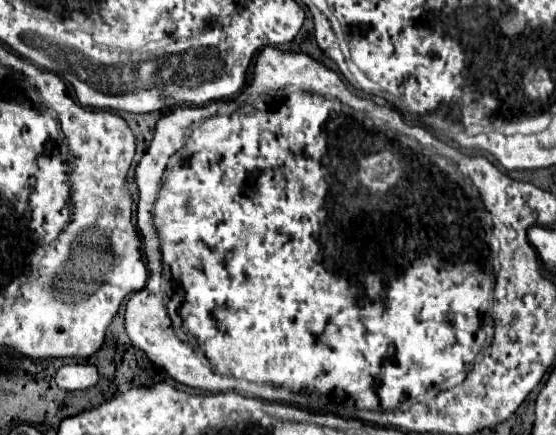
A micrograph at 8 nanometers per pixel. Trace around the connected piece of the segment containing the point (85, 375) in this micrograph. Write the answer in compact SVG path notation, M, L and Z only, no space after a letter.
M65 364L57 370L55 382L65 390L87 390L99 380L97 368L93 364Z

